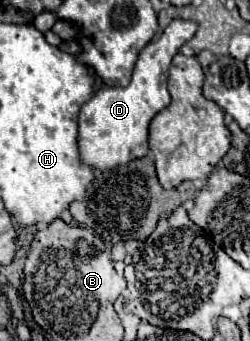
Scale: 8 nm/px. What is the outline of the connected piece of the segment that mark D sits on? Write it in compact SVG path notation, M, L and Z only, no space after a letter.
M172 20L160 38L154 38L138 56L134 74L124 88L100 88L82 108L78 120L78 152L80 162L96 170L114 170L148 154L148 122L154 114L170 104L166 90L168 66L172 56L196 32L190 20Z

